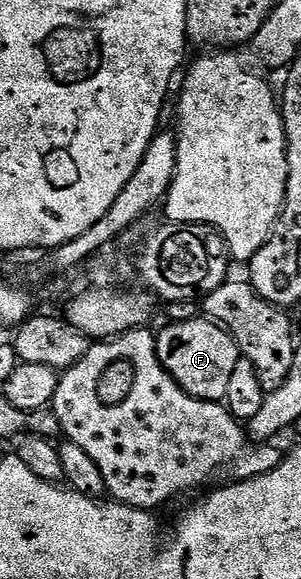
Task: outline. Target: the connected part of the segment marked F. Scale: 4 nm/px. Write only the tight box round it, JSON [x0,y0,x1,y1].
[155,320,241,402]

